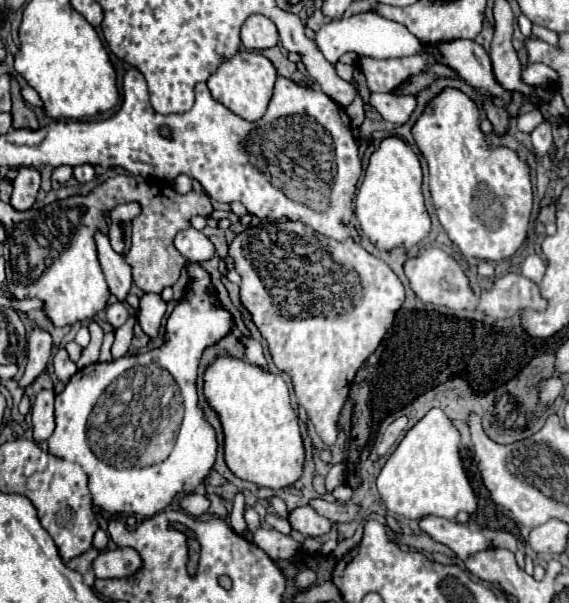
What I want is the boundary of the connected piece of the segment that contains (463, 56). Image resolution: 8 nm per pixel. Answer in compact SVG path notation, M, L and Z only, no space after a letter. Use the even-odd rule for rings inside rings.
M459 39L451 43L437 45L433 49L441 63L449 65L459 73L459 77L475 89L491 93L493 97L509 99L511 93L503 93L499 85L495 85L495 77L491 77L491 59L487 51L469 39Z

